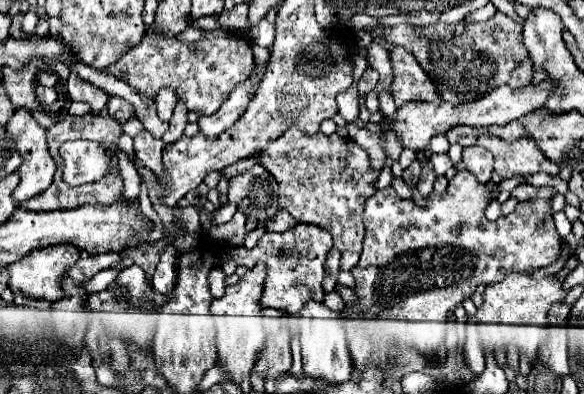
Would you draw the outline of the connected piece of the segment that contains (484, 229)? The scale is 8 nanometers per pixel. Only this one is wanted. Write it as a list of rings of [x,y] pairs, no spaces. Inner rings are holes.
[[[460,170],[450,180],[448,190],[444,194],[432,192],[428,196],[426,206],[418,206],[414,200],[400,198],[392,186],[376,190],[376,194],[366,200],[362,214],[366,226],[364,250],[360,262],[350,270],[350,274],[354,276],[356,302],[352,306],[344,306],[344,310],[338,312],[340,316],[354,316],[354,318],[344,318],[344,328],[350,338],[348,340],[350,352],[372,352],[372,358],[382,360],[382,370],[388,370],[394,378],[400,378],[400,360],[404,350],[414,350],[424,358],[432,356],[430,322],[412,322],[404,326],[402,320],[444,322],[446,312],[452,312],[458,304],[462,304],[464,298],[470,298],[478,284],[502,282],[504,274],[512,270],[532,274],[534,270],[550,266],[554,260],[558,260],[564,240],[558,236],[552,218],[554,212],[550,200],[554,194],[556,194],[554,188],[542,186],[538,188],[534,198],[518,202],[516,210],[510,216],[506,218],[502,216],[496,222],[490,222],[484,216],[484,208],[488,204],[486,196],[490,196],[490,190],[484,184],[480,184],[468,170]]]

